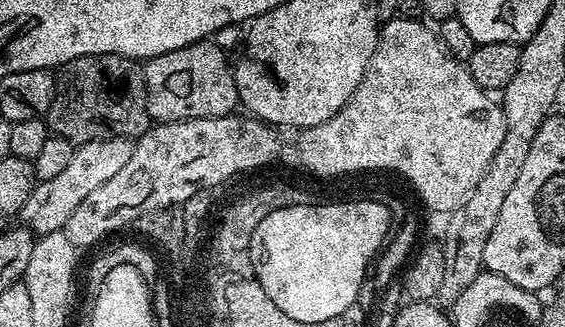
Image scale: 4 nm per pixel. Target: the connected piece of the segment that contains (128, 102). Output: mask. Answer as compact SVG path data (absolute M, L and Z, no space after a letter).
M112 53L73 59L58 70L53 103L45 120L54 136L76 143L101 137L142 137L153 124L147 110L142 68L132 58Z

